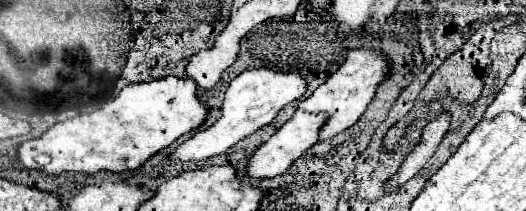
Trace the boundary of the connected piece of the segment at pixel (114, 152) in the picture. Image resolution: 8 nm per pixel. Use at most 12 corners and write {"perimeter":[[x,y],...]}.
{"perimeter":[[188,79],[130,83],[16,147],[26,169],[138,169],[196,129]]}

